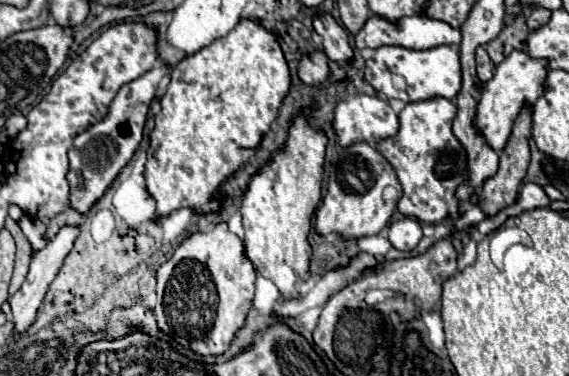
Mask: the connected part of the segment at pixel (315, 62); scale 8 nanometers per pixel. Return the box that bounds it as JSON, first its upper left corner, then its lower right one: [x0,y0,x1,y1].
[298,51,330,85]

